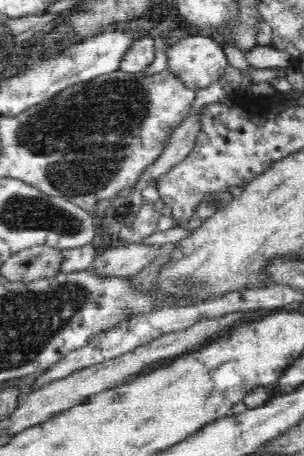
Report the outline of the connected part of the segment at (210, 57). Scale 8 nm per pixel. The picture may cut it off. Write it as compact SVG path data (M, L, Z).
M203 33L178 39L165 51L168 57L168 60L166 60L166 68L184 87L194 93L200 89L212 86L214 82L218 82L226 66L228 66L226 52L224 52L222 46L220 46L212 36L207 36Z

